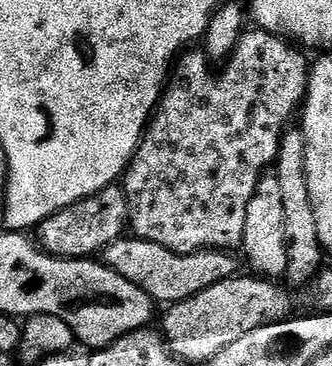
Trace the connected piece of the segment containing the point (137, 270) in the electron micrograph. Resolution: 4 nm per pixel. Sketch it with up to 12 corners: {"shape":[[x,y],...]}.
{"shape":[[137,237],[104,263],[155,304],[235,278],[226,249],[176,253]]}

